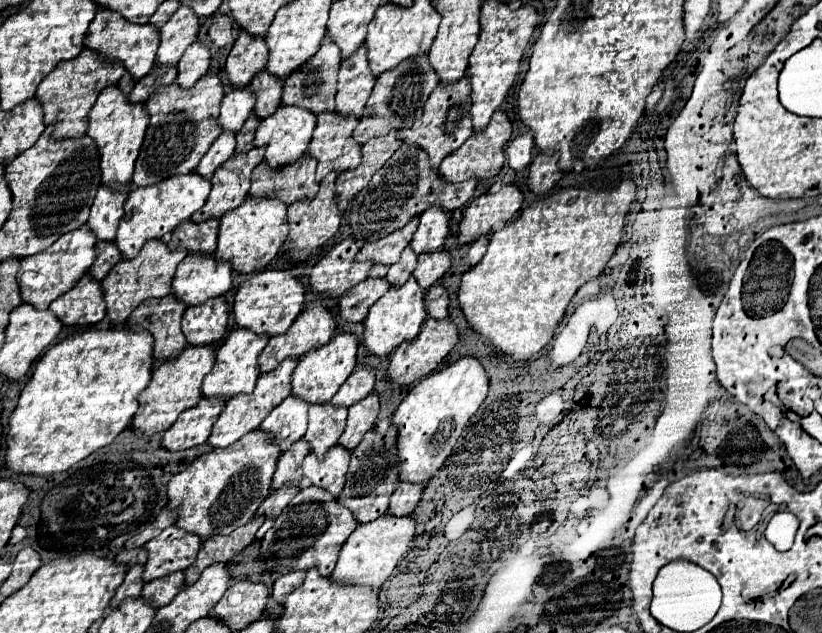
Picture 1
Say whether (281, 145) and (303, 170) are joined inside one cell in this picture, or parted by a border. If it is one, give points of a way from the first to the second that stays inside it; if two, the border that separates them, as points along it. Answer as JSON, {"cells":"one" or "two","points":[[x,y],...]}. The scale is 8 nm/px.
{"cells":"two","points":[[265,160],[266,163],[270,166],[270,169],[277,171],[278,169],[287,167],[288,165],[296,164],[296,161],[299,161],[306,154]]}

